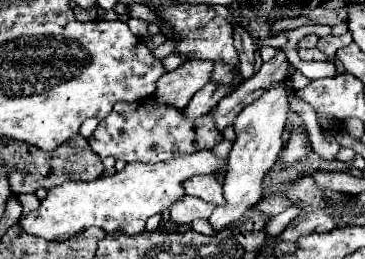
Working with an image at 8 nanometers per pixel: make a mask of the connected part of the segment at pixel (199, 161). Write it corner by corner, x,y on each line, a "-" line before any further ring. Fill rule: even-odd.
201,149
197,153
173,157
161,163
127,163
123,171
115,175
103,175
91,183
67,181
49,191
41,207
29,215
23,215
19,225
29,233
47,241
65,241
89,227
101,227
107,233
137,235
145,231
145,223
151,215
167,211
173,203
185,197
183,181
193,175
219,175
227,177
227,159
217,157
213,149

